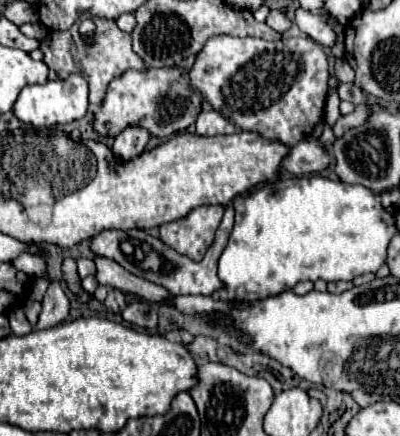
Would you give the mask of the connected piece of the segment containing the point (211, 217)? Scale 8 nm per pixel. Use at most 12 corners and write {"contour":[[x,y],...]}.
{"contour":[[196,207],[160,227],[160,241],[200,261],[224,207]]}

